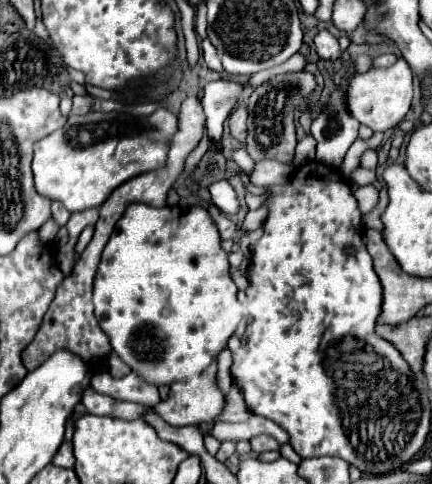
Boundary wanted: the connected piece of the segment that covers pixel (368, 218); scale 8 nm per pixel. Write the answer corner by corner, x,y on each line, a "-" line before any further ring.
381,191
381,199
379,199
379,205
377,205
373,211
369,211
367,215
363,215
363,223
365,223
367,227
375,227
375,231
383,233
381,213
385,211
385,207
387,207
387,193
385,193
385,191

